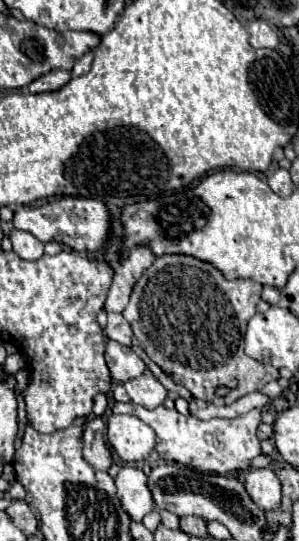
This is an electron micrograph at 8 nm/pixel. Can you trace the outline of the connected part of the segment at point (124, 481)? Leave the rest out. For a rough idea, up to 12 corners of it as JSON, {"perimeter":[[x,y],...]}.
{"perimeter":[[124,465],[116,477],[122,509],[132,521],[156,507],[146,475]]}

